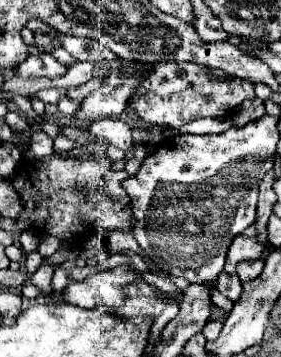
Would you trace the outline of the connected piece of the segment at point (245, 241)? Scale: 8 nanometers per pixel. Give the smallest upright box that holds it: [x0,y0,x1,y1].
[225,224,265,272]

